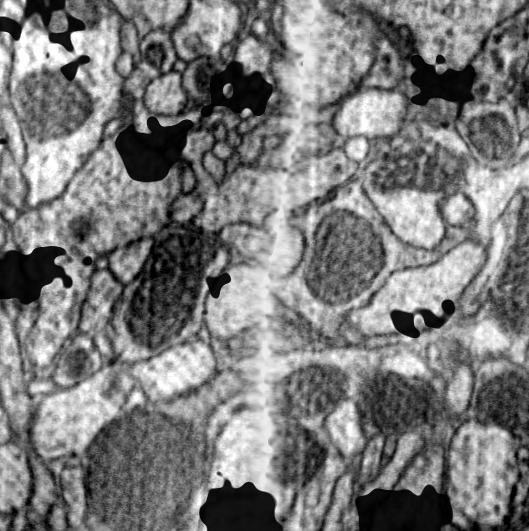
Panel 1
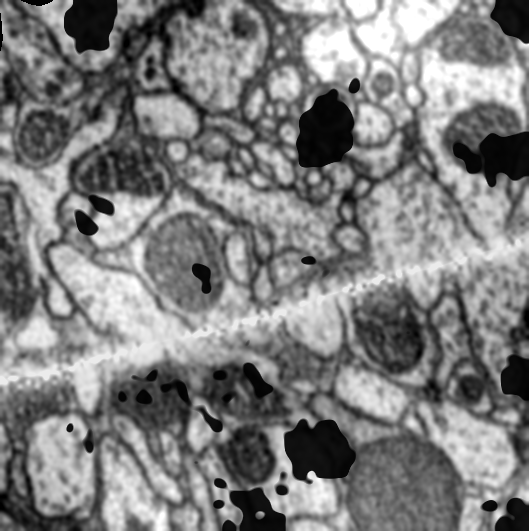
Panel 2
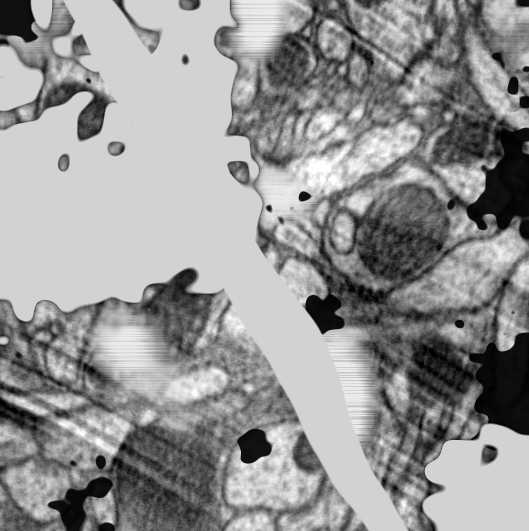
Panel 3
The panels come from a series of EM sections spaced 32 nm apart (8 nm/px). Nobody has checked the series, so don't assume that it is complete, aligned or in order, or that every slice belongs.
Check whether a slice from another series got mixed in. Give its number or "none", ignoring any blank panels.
none

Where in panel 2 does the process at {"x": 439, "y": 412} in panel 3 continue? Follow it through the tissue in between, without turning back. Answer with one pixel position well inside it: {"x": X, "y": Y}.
{"x": 172, "y": 453}

